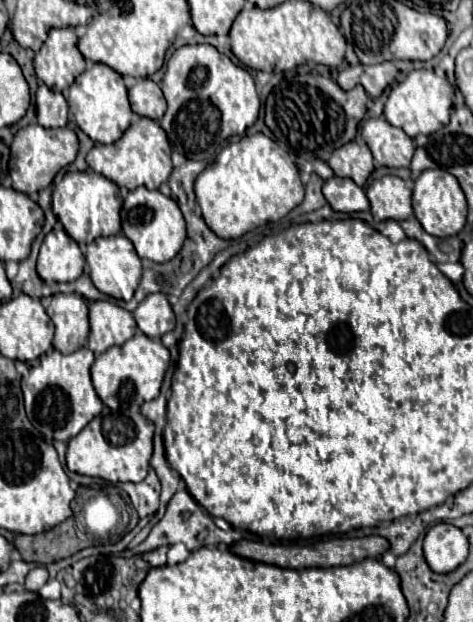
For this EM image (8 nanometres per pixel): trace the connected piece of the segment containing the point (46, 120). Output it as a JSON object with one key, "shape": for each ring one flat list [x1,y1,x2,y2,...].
{"shape":[[40,82,36,92,36,116,44,128,62,128,68,124,68,104,60,92,52,92]]}

